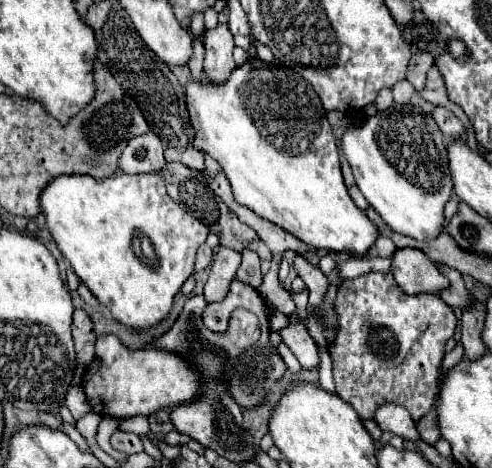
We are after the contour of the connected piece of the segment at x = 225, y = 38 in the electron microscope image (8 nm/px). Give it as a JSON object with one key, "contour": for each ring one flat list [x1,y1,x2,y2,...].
{"contour":[[219,25,217,29,207,31,205,35,205,73,207,81,223,83,237,67,233,61,233,35,227,25]]}

